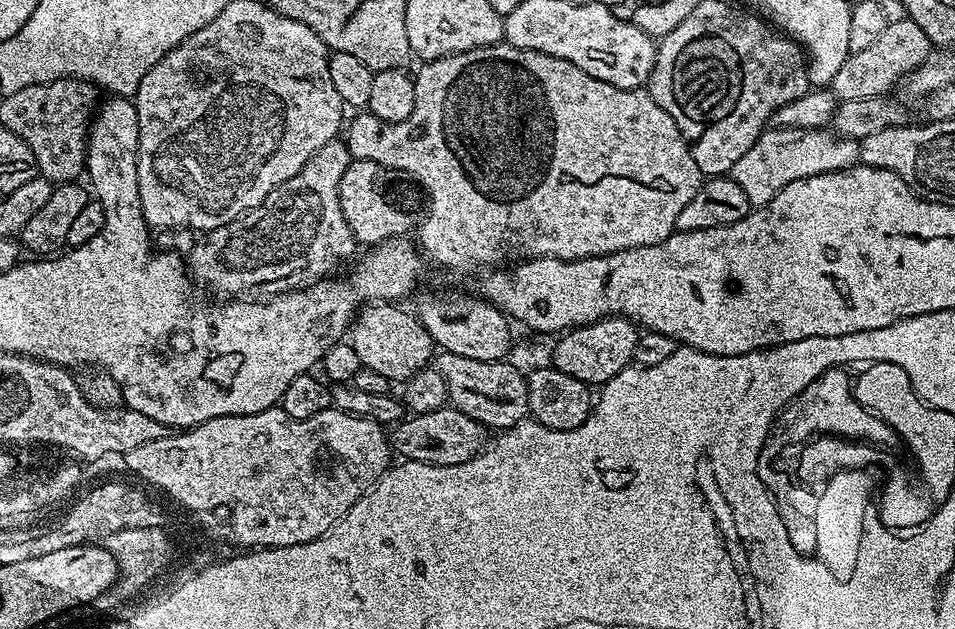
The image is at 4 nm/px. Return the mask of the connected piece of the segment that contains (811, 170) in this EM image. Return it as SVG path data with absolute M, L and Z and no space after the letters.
M775 126L765 130L734 162L730 173L732 180L742 186L746 198L750 198L753 209L770 203L790 182L798 182L802 178L817 176L823 172L840 172L850 168L860 159L860 141L836 135L835 131L824 128L778 128Z

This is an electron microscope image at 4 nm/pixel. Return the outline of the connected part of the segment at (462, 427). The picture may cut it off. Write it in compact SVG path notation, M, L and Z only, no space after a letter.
M445 406L426 414L412 414L401 420L391 429L390 447L397 457L408 462L458 466L484 451L486 447L484 435L486 435L484 425L454 407Z

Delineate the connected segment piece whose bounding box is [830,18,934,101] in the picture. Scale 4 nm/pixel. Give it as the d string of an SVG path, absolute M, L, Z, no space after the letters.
M893 20L867 50L851 53L846 62L842 62L842 70L838 70L838 74L834 74L832 79L831 90L837 101L874 98L891 93L892 84L898 83L903 76L910 75L912 71L913 75L929 63L933 55L931 52L934 52L934 45L926 38L926 34L922 34L920 27L914 26L912 20Z

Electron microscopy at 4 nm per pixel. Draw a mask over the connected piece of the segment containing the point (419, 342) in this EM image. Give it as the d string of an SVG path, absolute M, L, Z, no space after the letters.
M386 300L369 302L356 313L350 325L350 343L354 346L354 354L358 354L360 366L383 374L389 382L403 382L418 374L418 370L433 363L438 352L419 315L400 307L404 306Z

